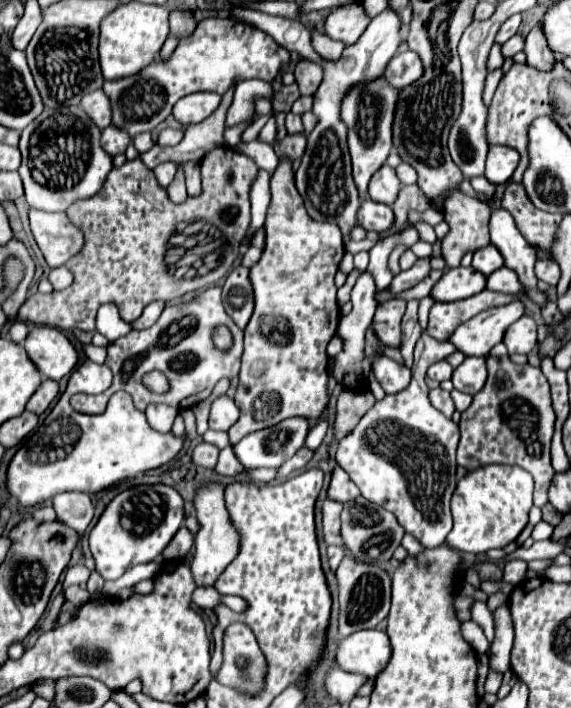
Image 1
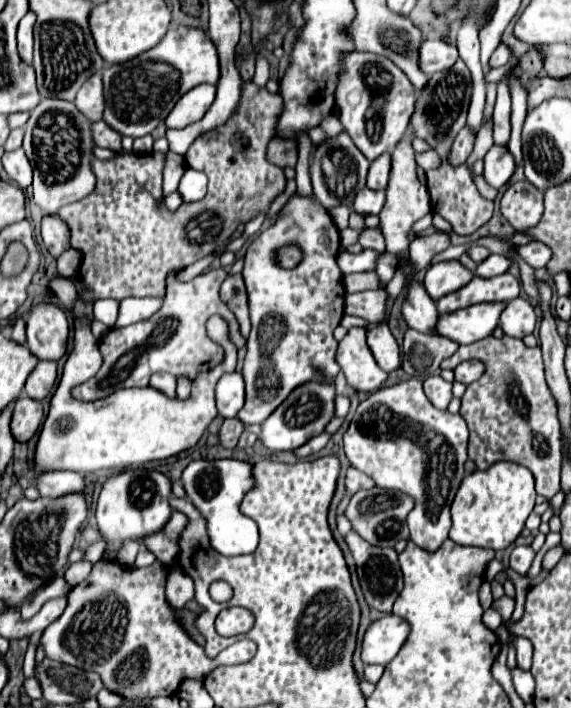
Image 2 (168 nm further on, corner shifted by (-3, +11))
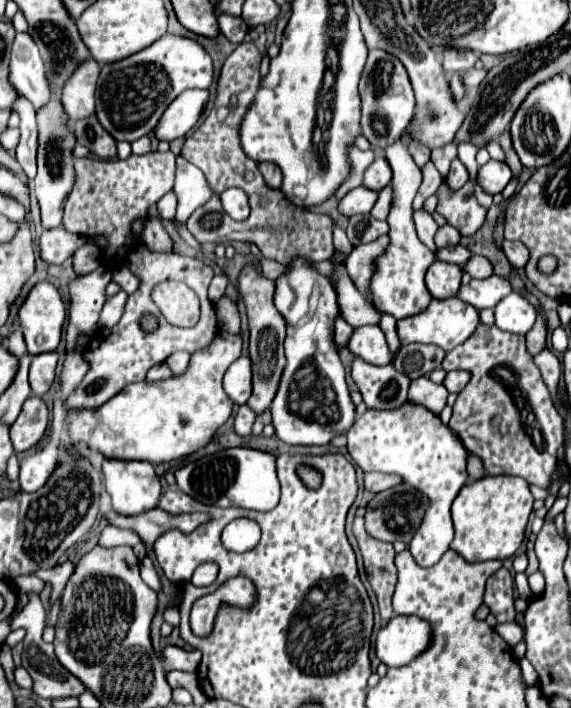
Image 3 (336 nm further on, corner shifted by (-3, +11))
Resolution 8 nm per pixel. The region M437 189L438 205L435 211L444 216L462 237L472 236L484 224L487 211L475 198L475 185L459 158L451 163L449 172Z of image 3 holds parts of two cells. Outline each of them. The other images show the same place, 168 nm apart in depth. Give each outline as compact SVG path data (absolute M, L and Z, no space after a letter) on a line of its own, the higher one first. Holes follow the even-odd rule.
M459 158L454 159L451 163L449 172L446 173L446 177L443 181L448 185L448 189L451 191L457 191L464 186L466 182L469 182L469 174L465 165L460 162Z
M473 181L466 182L457 191L448 189L445 182L437 189L438 205L435 211L444 216L462 237L472 236L484 224L487 211L475 198Z

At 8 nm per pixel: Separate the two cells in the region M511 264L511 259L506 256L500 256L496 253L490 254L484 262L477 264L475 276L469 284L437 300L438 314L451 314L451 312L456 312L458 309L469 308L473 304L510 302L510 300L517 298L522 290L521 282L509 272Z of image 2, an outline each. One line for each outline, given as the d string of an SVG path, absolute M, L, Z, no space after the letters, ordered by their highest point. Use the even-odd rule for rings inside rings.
M490 254L484 262L477 264L475 275L480 278L493 278L494 276L501 276L505 272L509 272L512 261L506 256L499 254Z
M511 272L493 278L475 275L469 284L437 300L437 312L439 315L451 314L473 304L510 302L521 290L521 282Z

